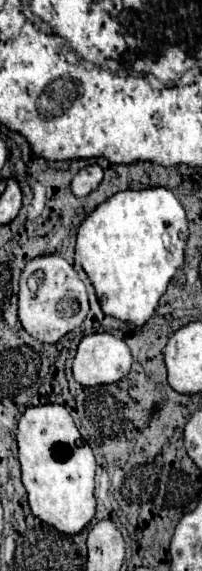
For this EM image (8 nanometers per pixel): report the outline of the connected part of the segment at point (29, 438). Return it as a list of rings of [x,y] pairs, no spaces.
[[[58,404],[30,406],[18,422],[16,441],[20,450],[18,458],[22,464],[22,482],[34,516],[64,534],[82,532],[96,514],[96,460],[92,448],[80,436],[70,412]]]

